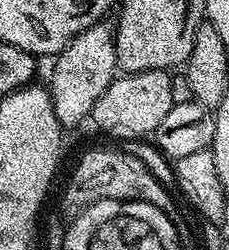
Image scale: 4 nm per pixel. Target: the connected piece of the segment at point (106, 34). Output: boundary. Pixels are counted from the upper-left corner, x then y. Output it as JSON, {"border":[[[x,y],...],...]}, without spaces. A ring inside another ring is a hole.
{"border":[[[99,22],[88,26],[80,34],[72,38],[72,42],[53,57],[54,69],[50,72],[48,91],[56,110],[56,118],[62,123],[63,129],[70,130],[73,124],[78,124],[89,117],[96,106],[96,98],[108,90],[108,86],[119,71],[114,45],[113,23]]]}

